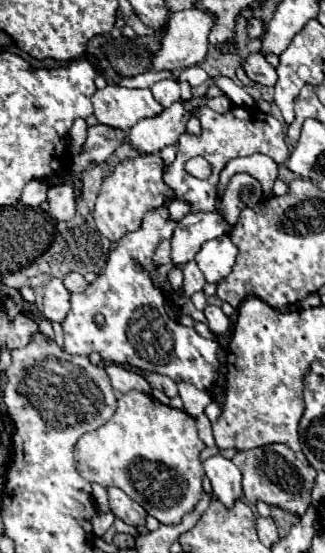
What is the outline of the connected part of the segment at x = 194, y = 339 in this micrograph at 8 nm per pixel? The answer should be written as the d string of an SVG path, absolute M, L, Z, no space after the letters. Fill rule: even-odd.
M167 207L151 211L143 217L141 229L127 233L117 247L111 251L105 271L91 283L83 293L71 295L71 311L65 317L65 351L73 355L89 355L97 351L103 361L131 365L141 371L157 371L173 381L189 381L201 391L209 391L217 379L219 359L217 349L221 347L213 339L203 339L191 327L181 327L171 321L163 309L163 293L153 287L149 271L153 269L151 257L159 241L169 239L175 221L169 221ZM133 263L141 263L145 269L135 271ZM103 315L105 323L99 327L95 317Z

